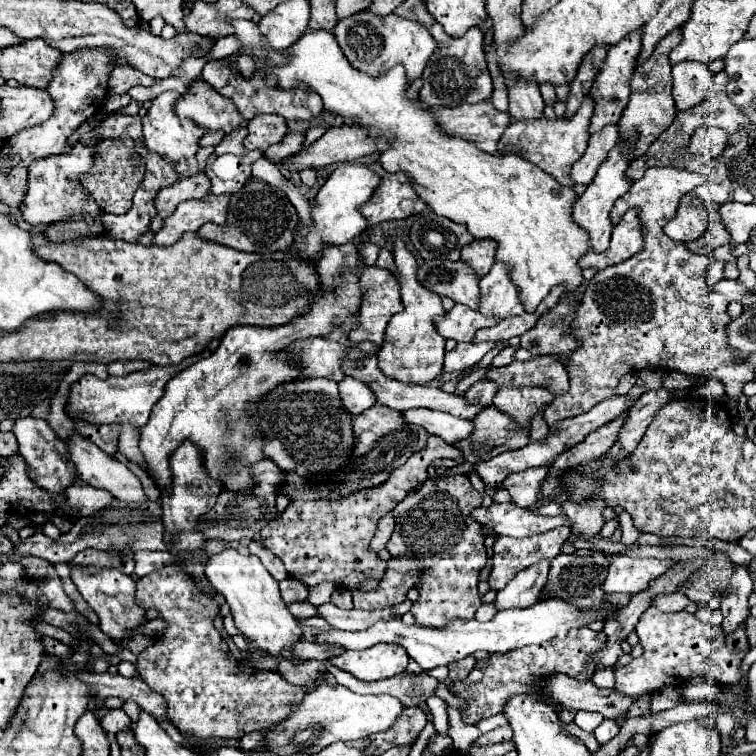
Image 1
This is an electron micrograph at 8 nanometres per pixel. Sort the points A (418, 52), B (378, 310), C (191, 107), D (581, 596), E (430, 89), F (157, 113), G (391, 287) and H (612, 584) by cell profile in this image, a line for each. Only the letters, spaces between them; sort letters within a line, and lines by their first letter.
A
B G
C
D
E
F
H

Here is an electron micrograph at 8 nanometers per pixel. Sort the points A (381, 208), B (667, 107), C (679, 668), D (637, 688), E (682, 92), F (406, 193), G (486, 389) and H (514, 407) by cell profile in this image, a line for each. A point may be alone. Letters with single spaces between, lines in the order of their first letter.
A F
B
C D
E
G
H

